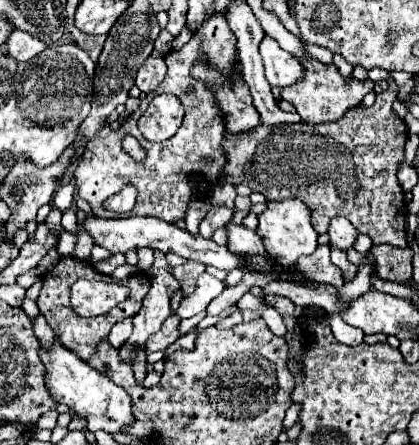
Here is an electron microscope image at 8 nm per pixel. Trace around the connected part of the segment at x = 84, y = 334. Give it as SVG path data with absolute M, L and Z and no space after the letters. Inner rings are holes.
M61 257L59 263L51 269L51 273L47 273L47 277L45 277L41 295L39 295L39 299L37 299L37 305L39 305L39 311L45 315L49 327L51 327L51 329L55 331L55 335L59 337L59 341L61 341L69 351L73 351L73 353L77 353L81 359L87 359L87 361L89 361L89 359L95 355L95 349L97 349L99 341L103 341L103 339L109 335L111 327L113 327L117 321L127 319L127 317L133 317L135 313L139 313L141 301L143 301L143 297L147 295L147 291L149 291L149 287L151 287L151 281L149 281L149 277L147 277L145 273L135 273L135 275L123 279L123 285L127 285L129 291L131 291L129 299L127 299L125 303L117 305L115 309L111 309L111 311L105 313L105 315L83 319L83 317L79 317L79 315L71 309L71 305L69 305L69 289L71 289L71 285L73 285L75 281L79 281L79 279L105 279L105 281L107 281L107 277L105 277L105 275L99 275L89 263L81 263L81 261L73 259L73 257Z

